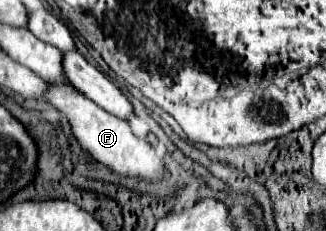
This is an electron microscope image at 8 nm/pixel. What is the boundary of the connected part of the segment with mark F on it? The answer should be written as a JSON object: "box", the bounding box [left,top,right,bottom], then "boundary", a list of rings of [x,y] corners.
{"box":[43,84,163,180],"boundary":[[[47,84],[47,90],[43,92],[43,100],[47,100],[51,106],[55,106],[59,112],[63,112],[69,118],[75,138],[99,162],[111,166],[115,172],[125,174],[125,176],[135,176],[135,178],[143,178],[143,180],[161,178],[163,160],[157,154],[157,150],[147,140],[135,138],[125,120],[115,118],[113,114],[101,110],[95,102],[91,102],[87,96],[83,96],[71,84]]]}

